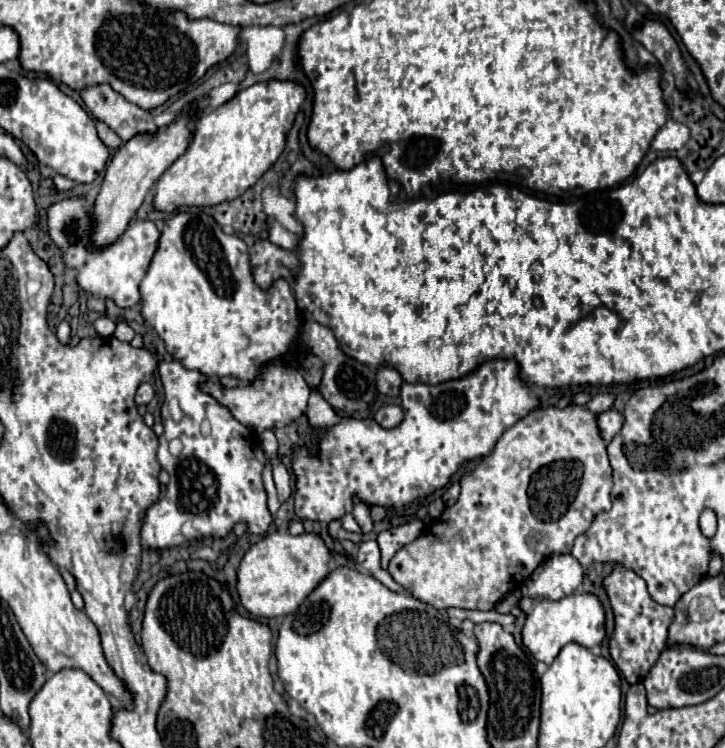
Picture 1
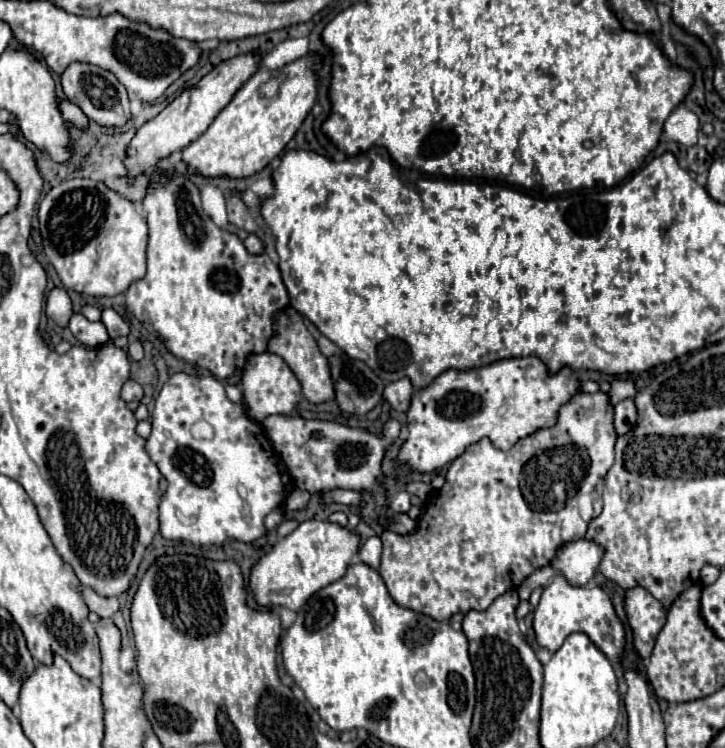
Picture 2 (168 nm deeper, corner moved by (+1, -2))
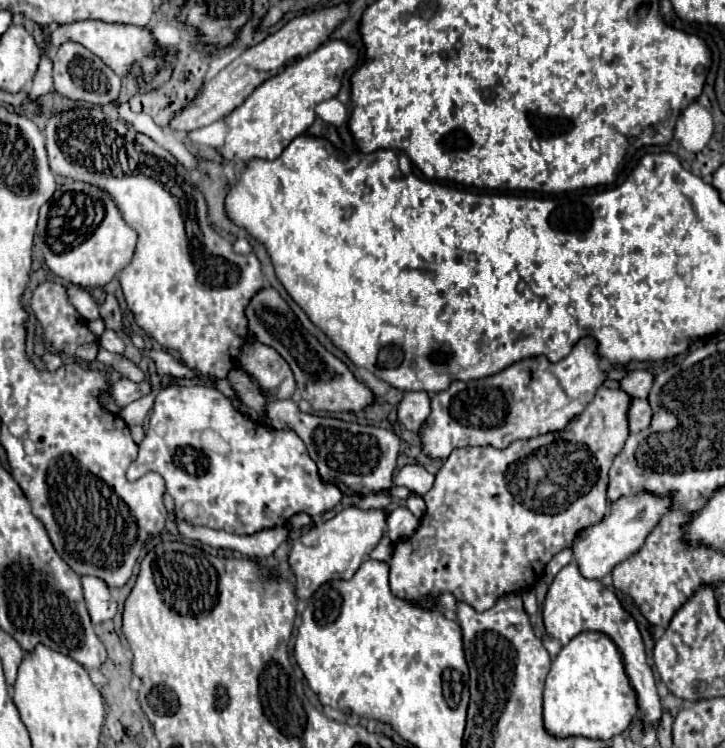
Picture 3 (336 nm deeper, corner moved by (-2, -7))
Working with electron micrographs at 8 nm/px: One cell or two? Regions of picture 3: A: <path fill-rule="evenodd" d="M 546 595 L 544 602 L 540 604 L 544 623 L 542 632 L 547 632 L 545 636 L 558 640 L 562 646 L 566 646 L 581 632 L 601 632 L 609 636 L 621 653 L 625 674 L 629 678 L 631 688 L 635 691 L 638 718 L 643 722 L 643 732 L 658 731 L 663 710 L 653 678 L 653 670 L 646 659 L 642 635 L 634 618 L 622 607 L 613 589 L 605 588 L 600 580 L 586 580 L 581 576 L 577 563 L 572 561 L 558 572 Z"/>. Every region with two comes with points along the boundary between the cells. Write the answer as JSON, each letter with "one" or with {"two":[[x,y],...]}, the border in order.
{"A":"one"}

